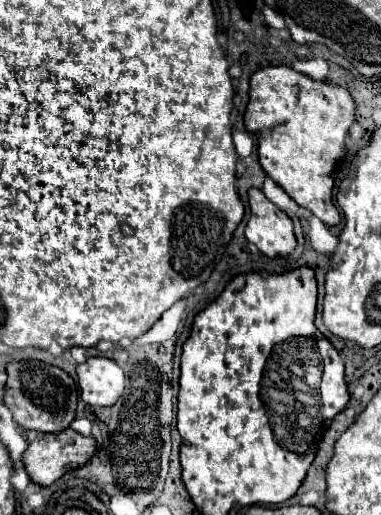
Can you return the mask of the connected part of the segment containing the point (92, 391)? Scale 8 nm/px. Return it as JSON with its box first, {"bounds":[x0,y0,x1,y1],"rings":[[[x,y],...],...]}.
{"bounds":[78,357,124,407],"rings":[[[90,357],[78,365],[80,395],[88,405],[110,407],[124,393],[124,371],[106,357]]]}

